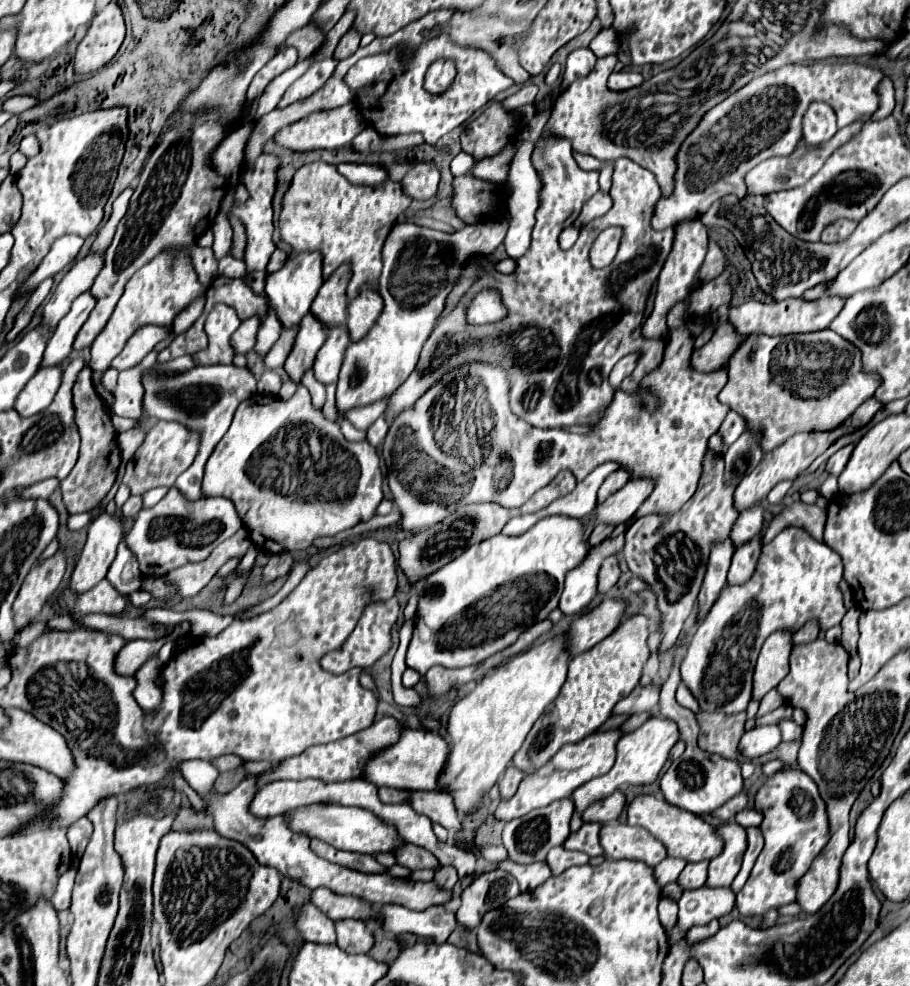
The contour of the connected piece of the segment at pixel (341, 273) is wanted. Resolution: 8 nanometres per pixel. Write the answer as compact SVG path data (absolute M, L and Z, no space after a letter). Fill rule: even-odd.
M338 267L336 273L332 273L324 285L320 287L314 303L312 313L316 313L316 319L322 319L322 323L332 329L346 323L346 285L350 281L350 267Z

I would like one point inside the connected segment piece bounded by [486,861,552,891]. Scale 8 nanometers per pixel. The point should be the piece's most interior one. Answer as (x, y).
(529, 876)

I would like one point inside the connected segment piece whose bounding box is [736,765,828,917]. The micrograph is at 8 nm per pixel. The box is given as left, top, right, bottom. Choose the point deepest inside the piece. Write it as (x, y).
(795, 826)

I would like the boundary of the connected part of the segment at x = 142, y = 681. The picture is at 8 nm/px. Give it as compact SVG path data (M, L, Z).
M154 655L136 673L138 687L134 691L134 697L136 697L138 705L144 709L144 713L148 713L148 715L154 715L158 711L158 705L162 703L162 689L154 683L156 675L160 673L160 669L162 669L162 663Z

